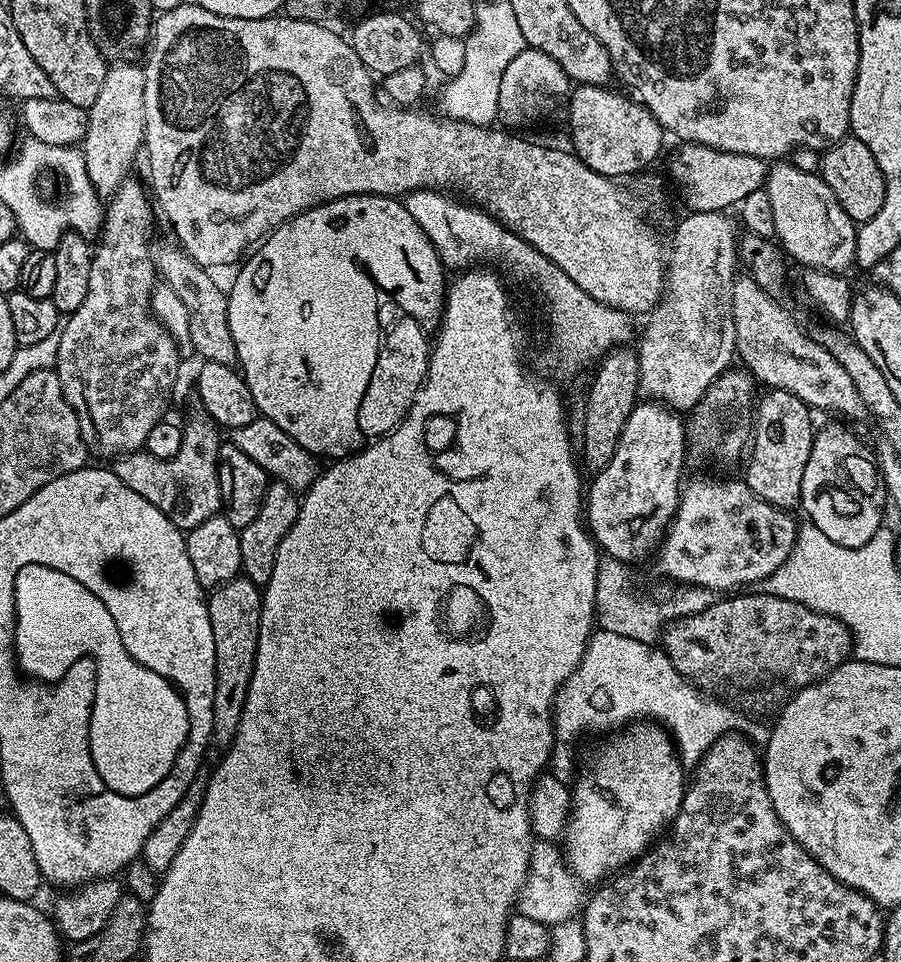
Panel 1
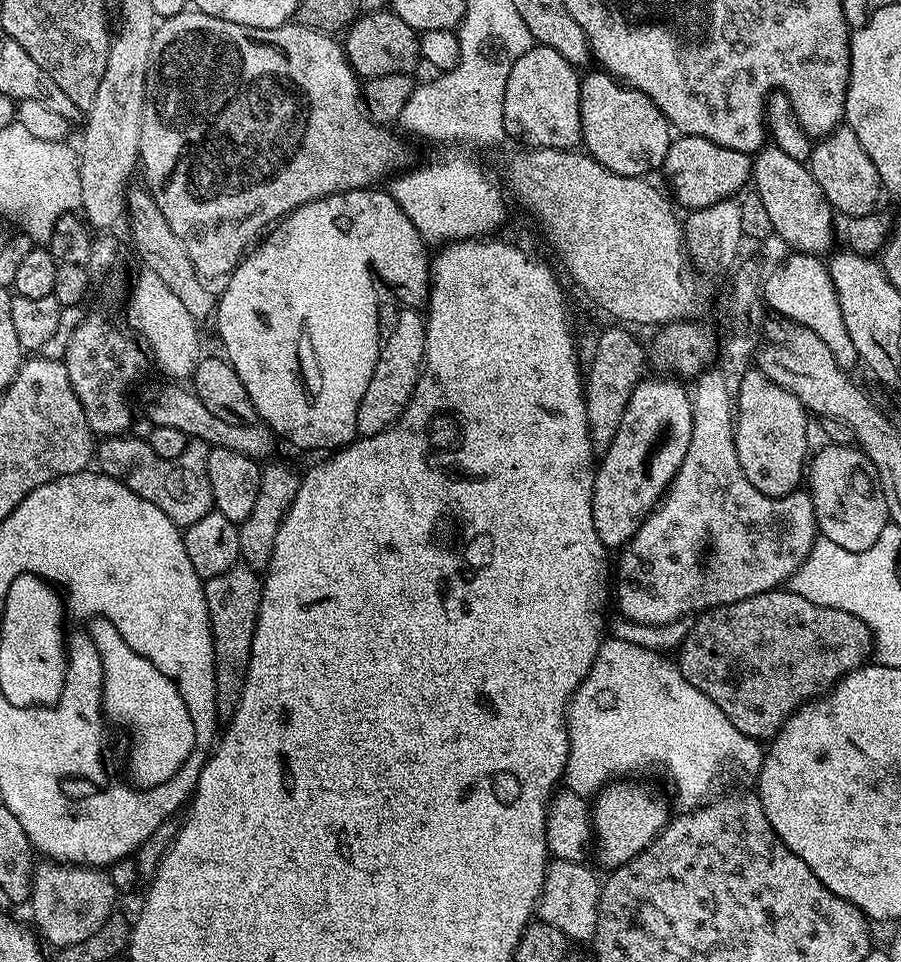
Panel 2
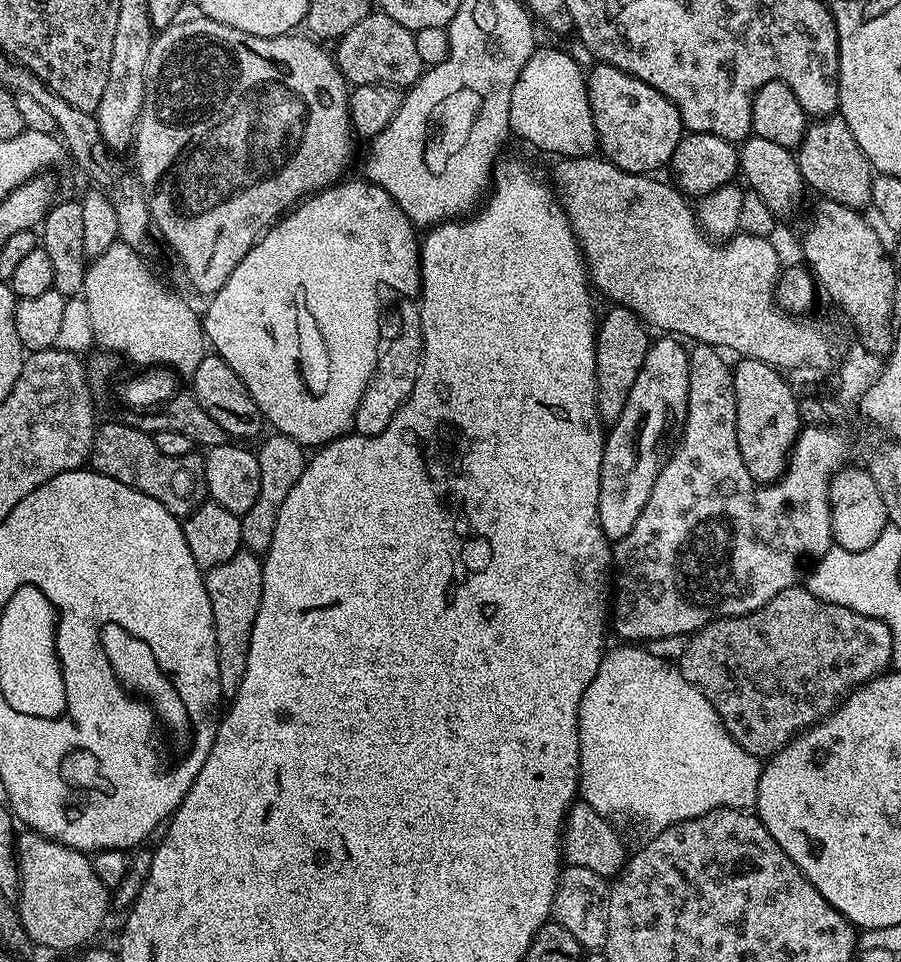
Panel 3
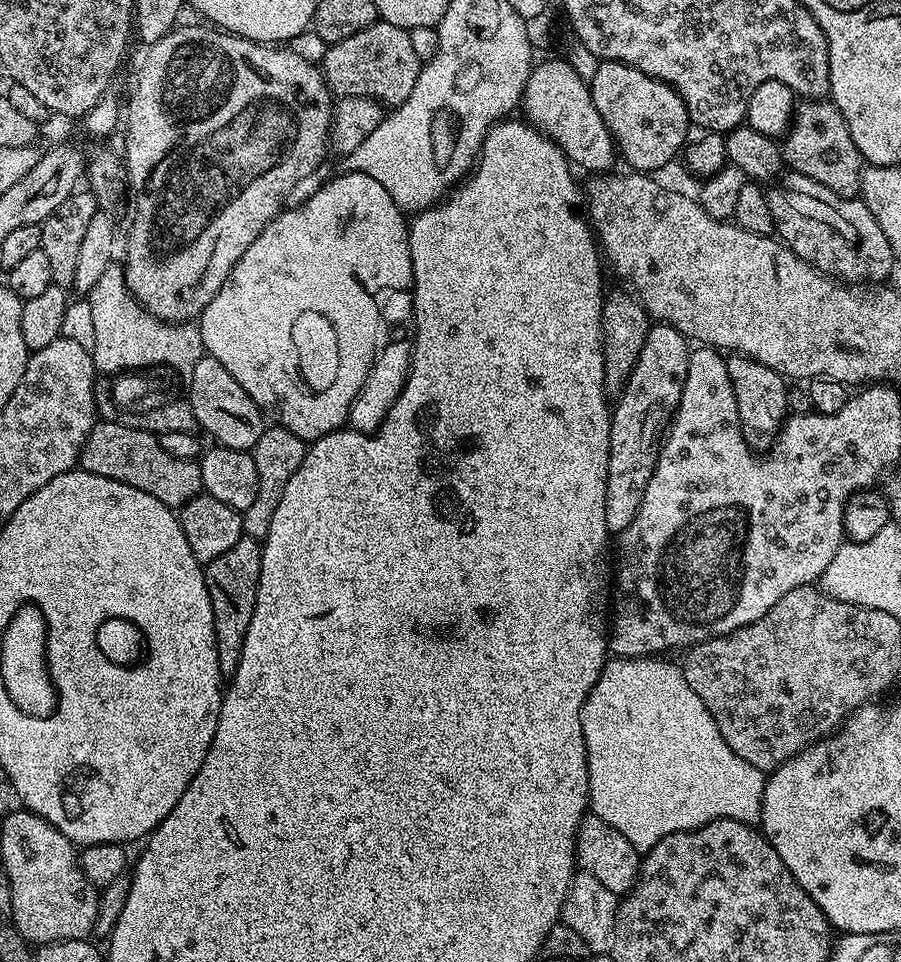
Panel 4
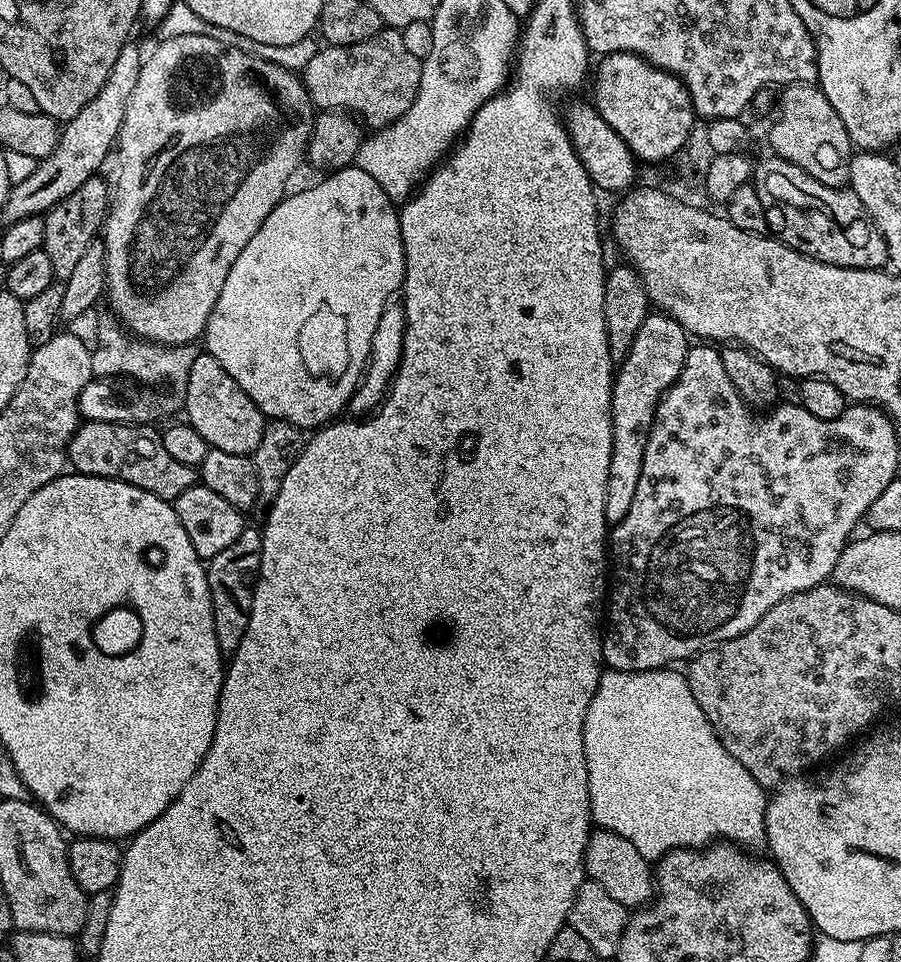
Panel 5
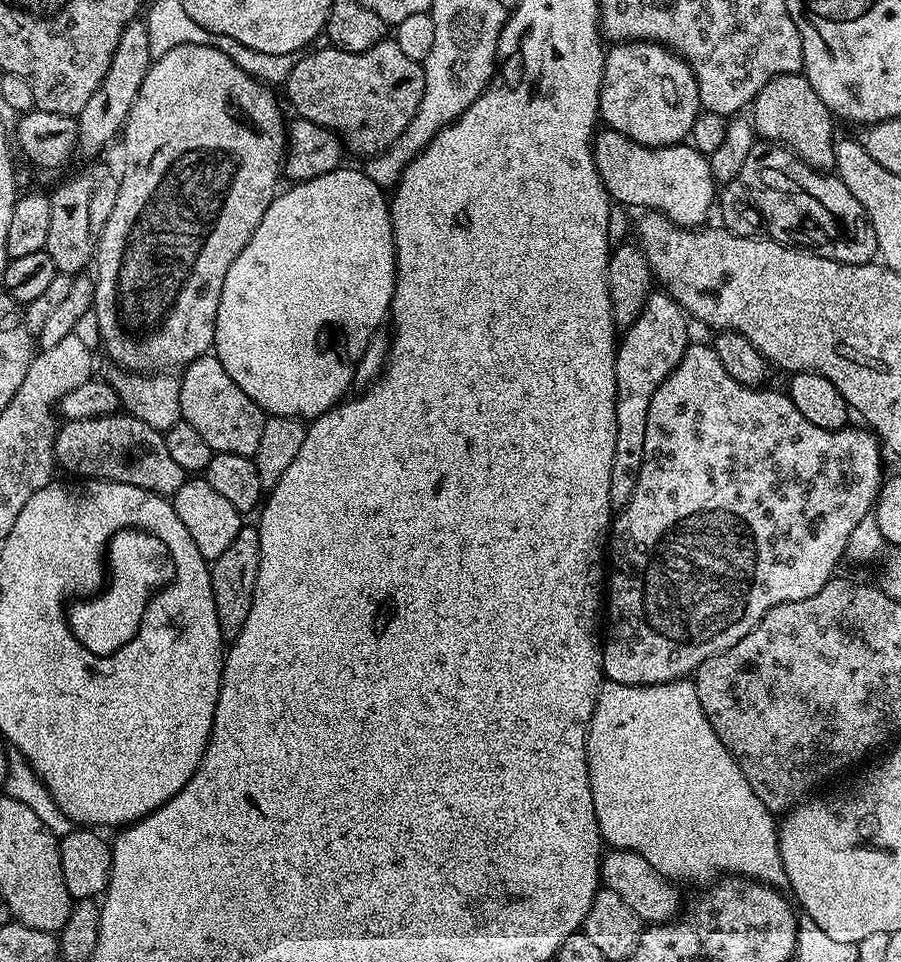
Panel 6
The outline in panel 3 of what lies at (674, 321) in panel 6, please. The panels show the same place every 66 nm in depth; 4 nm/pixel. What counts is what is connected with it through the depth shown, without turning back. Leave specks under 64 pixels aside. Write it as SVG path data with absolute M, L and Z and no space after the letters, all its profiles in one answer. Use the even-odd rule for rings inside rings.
M664 334L659 338L651 341L642 370L634 378L634 386L630 386L626 406L622 406L622 414L618 414L606 432L598 486L598 518L612 542L630 534L634 522L638 522L638 514L642 514L642 506L646 506L654 482L658 482L658 474L688 409L689 349L683 348L675 335Z

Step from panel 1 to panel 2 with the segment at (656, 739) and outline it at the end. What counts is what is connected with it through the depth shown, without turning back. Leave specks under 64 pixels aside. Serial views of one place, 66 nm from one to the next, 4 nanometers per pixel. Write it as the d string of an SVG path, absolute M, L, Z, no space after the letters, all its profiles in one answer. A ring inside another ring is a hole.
M613 782L604 785L594 797L592 810L592 831L594 833L594 856L600 859L600 864L604 870L620 868L626 862L630 862L640 852L645 852L657 834L667 826L670 819L668 804L660 796L652 796L652 792L640 782Z

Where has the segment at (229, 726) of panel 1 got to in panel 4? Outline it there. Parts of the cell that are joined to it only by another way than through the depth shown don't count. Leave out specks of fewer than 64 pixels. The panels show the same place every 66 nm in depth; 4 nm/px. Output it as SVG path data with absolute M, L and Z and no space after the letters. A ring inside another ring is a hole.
M241 536L226 554L218 554L203 565L206 590L210 594L210 606L214 610L214 634L218 650L218 666L221 677L231 678L242 658L242 646L246 642L246 630L250 630L250 618L254 618L254 606L258 598L258 582L262 570L261 541Z

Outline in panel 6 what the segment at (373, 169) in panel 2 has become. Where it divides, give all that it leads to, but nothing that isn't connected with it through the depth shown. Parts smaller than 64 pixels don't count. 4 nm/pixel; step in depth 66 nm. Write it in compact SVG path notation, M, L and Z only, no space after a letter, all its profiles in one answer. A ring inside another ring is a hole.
M183 44L174 46L174 50L166 50L166 54L153 59L146 78L142 78L138 98L134 98L134 106L130 106L128 121L124 123L122 129L124 172L119 173L118 198L114 198L114 210L110 210L110 218L106 218L106 226L102 230L100 241L96 243L94 257L96 293L92 306L98 318L100 343L103 351L108 351L109 358L114 363L129 368L126 369L129 373L155 374L163 373L165 370L180 370L194 358L205 355L213 347L226 270L234 266L234 258L242 254L242 246L246 246L254 230L258 230L262 214L266 214L273 196L277 195L276 183L282 180L282 165L286 151L286 120L284 124L280 104L272 92L275 91L269 85L246 74L246 70L237 66L228 53L214 46L197 44Z

